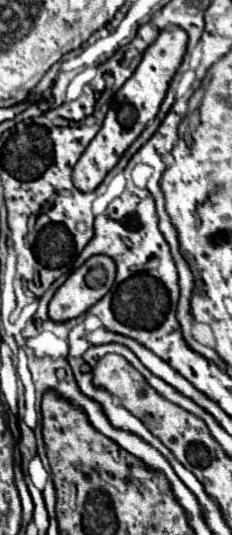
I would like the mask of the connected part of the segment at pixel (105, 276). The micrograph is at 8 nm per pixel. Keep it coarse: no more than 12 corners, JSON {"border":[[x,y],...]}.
{"border":[[90,256],[50,300],[64,322],[92,308],[114,284],[110,256]]}

